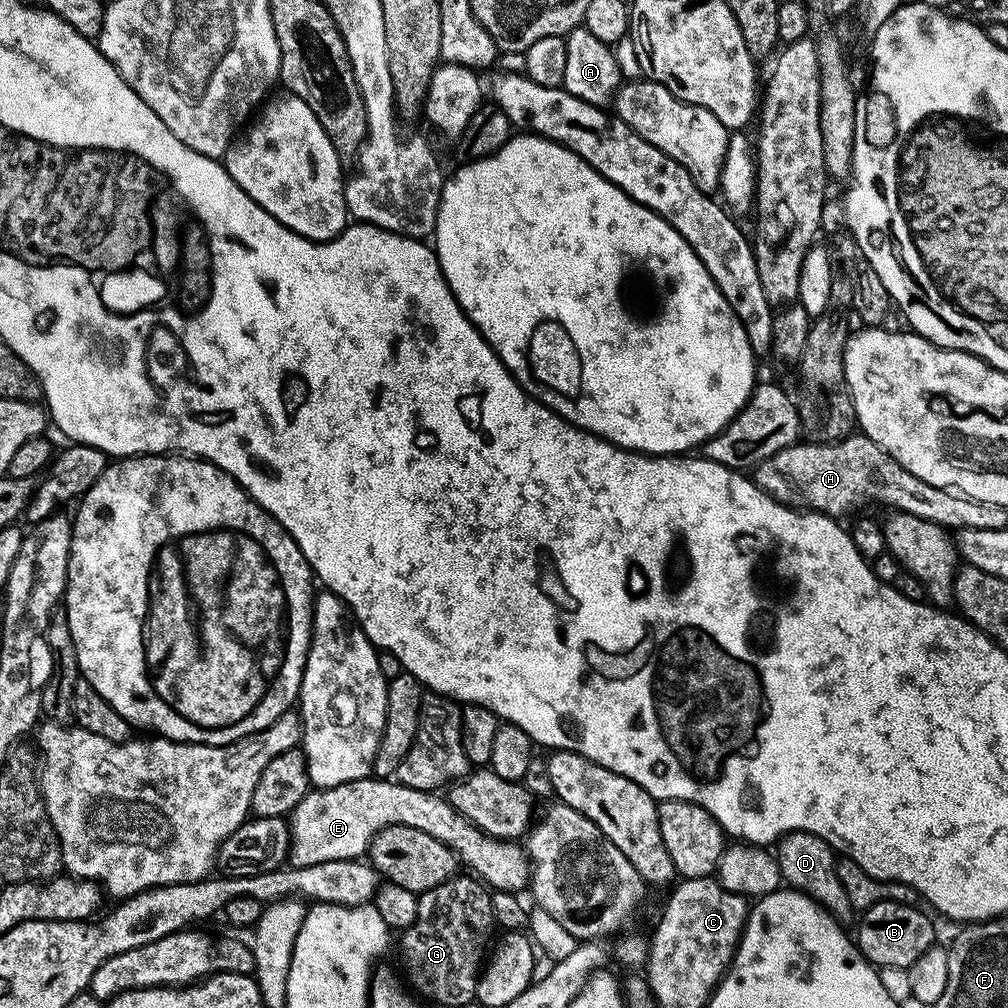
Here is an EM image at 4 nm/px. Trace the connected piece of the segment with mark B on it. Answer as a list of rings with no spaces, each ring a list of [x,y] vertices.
[[[883,900],[874,906],[863,909],[864,916],[855,925],[854,939],[860,953],[867,958],[868,963],[877,969],[886,966],[909,968],[922,954],[926,954],[936,943],[936,928],[932,920],[924,912],[919,912],[912,904],[899,904]]]

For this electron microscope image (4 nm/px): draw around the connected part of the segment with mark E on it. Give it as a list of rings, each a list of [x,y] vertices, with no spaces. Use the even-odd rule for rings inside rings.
[[[392,778],[355,780],[333,788],[309,790],[302,798],[302,802],[298,802],[296,809],[290,813],[292,841],[288,847],[287,863],[293,868],[301,868],[302,866],[318,866],[318,862],[354,860],[363,857],[368,851],[374,834],[378,834],[378,830],[386,826],[414,826],[414,830],[422,830],[425,834],[430,834],[430,838],[438,838],[438,842],[442,842],[456,853],[461,865],[469,864],[473,868],[471,871],[489,889],[516,894],[520,892],[519,888],[529,887],[532,879],[532,865],[527,851],[519,843],[486,836],[482,830],[478,830],[478,826],[462,818],[462,814],[458,814],[443,795],[414,790],[405,784],[396,783]]]

